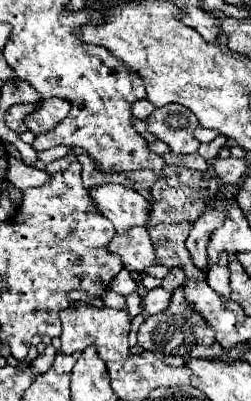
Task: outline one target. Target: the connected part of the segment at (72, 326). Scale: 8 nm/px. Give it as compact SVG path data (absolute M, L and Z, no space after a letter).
M75 302L73 306L61 310L59 314L61 324L63 324L63 334L61 334L61 350L65 354L73 352L83 352L89 344L97 346L99 358L103 362L109 360L125 360L129 356L129 332L131 332L131 316L127 310L117 310L117 308L95 308L87 302Z

